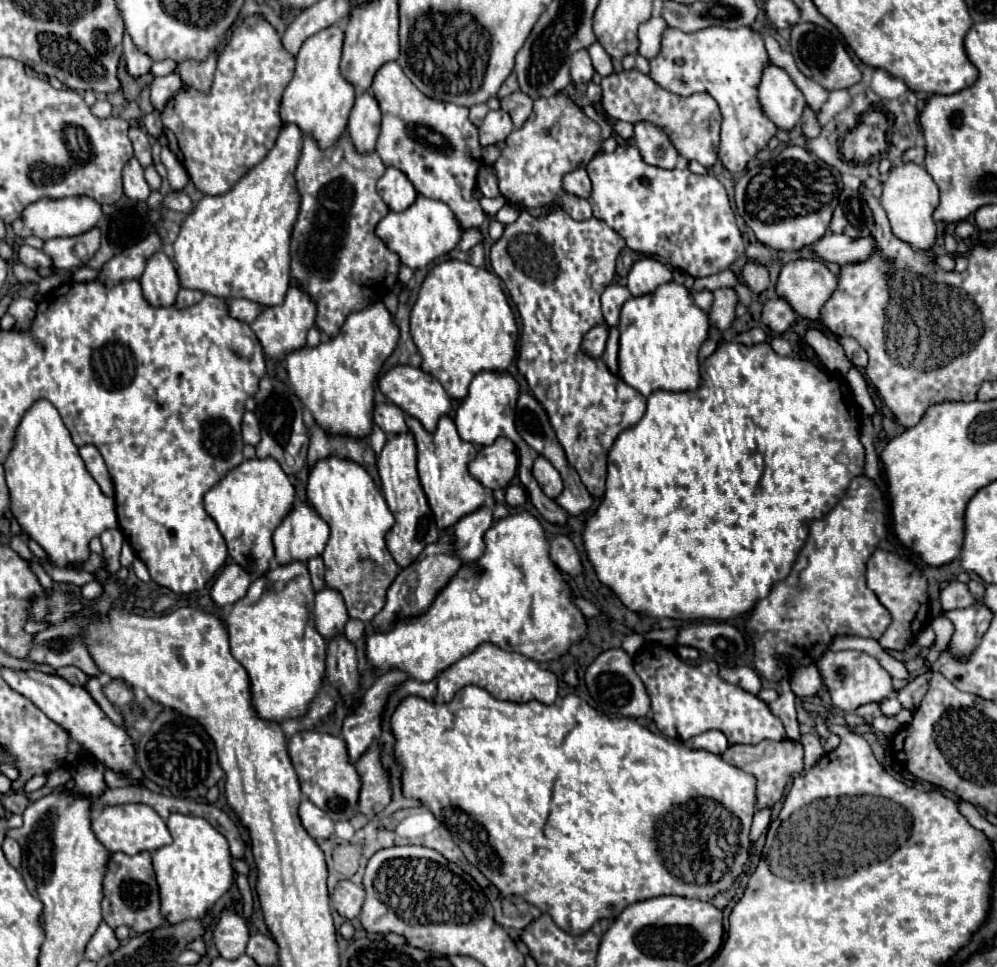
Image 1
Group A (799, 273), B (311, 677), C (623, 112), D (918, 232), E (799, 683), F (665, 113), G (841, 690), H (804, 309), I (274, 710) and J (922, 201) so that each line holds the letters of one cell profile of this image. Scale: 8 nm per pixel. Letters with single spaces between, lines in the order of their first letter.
A H
B I
C F
D J
E
G

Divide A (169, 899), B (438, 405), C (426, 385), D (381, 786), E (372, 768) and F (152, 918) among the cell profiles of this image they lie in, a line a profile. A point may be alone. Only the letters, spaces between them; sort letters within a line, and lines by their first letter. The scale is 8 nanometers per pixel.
A
B C
D E
F

